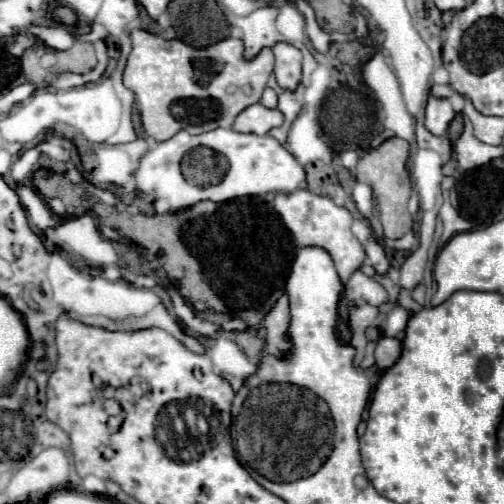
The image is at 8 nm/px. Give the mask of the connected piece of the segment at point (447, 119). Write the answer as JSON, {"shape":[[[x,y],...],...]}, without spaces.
{"shape":[[[430,96],[428,106],[426,106],[426,128],[432,134],[446,134],[448,124],[452,122],[452,118],[456,116],[450,100],[446,98],[434,98]]]}

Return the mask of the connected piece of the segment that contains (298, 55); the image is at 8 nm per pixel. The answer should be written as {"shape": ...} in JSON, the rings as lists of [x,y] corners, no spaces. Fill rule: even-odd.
{"shape":[[[276,44],[272,48],[274,58],[276,58],[276,66],[274,66],[274,74],[276,80],[280,84],[280,88],[288,88],[294,90],[300,82],[300,64],[302,64],[302,52],[290,44]]]}

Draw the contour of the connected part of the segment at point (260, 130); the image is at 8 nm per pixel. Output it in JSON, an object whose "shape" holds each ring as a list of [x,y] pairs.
{"shape":[[[252,104],[232,124],[236,132],[254,132],[254,134],[268,134],[272,128],[284,124],[284,114],[278,108],[266,108],[264,104]]]}

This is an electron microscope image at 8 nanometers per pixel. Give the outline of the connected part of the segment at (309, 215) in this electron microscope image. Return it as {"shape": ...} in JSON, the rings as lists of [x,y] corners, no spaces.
{"shape":[[[296,190],[296,192],[288,192],[288,194],[278,194],[274,198],[274,208],[282,216],[284,224],[293,234],[294,244],[320,246],[320,248],[328,250],[328,254],[332,256],[332,260],[336,264],[336,270],[338,270],[338,276],[340,276],[342,284],[346,284],[348,278],[364,262],[366,252],[364,252],[362,244],[358,242],[358,238],[350,230],[352,214],[346,208],[336,206],[330,198],[312,194],[308,190]]]}

